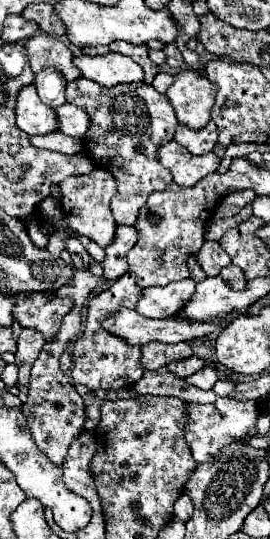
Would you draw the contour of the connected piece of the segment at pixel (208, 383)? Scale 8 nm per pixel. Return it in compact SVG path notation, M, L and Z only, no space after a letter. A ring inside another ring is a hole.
M204 366L202 370L198 370L198 372L194 372L192 376L186 378L188 384L194 384L194 386L198 386L202 390L210 390L216 384L216 380L218 380L218 374L216 374L216 370L212 366Z

